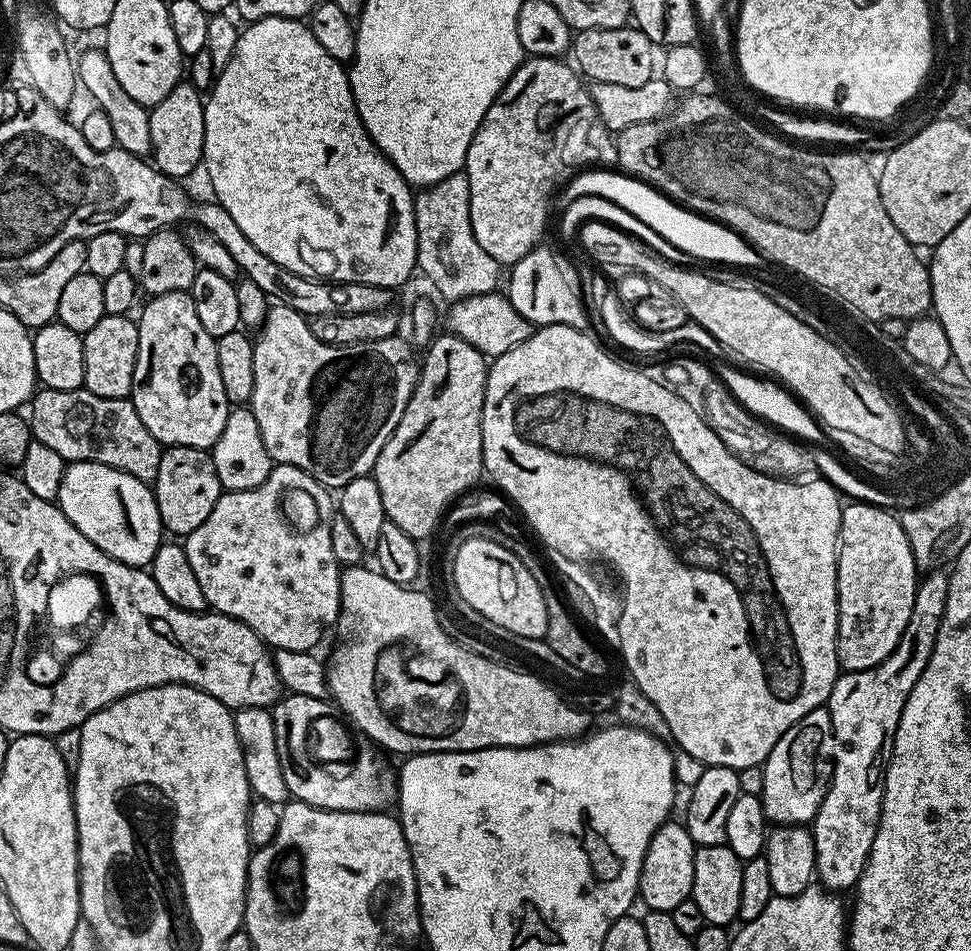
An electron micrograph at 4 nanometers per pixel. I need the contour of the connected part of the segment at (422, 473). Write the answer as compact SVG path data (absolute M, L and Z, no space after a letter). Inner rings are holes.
M451 334L437 335L428 344L425 356L422 356L420 377L416 383L402 418L390 434L386 446L378 454L371 475L376 477L378 490L382 494L382 506L387 520L394 522L398 530L406 530L412 540L423 542L446 513L469 490L477 487L476 479L484 472L482 454L482 406L486 394L489 361L470 342Z

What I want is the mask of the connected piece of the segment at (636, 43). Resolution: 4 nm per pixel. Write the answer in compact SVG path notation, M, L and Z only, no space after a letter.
M635 26L579 29L573 35L570 56L573 56L571 59L575 67L592 84L646 86L646 82L654 79L658 72L657 45L650 38L646 38L643 30Z

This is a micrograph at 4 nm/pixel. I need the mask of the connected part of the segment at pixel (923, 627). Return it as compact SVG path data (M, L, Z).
M944 570L927 573L916 585L914 610L910 610L910 622L906 622L906 630L898 646L894 646L890 658L878 662L878 666L870 670L841 671L837 675L831 694L828 695L826 707L832 719L832 729L838 747L834 752L832 783L829 784L828 793L824 795L822 806L810 827L816 847L815 879L823 887L837 894L844 894L847 888L848 891L855 889L857 882L862 878L862 870L866 866L870 850L874 846L874 834L878 830L884 797L884 775L888 769L886 761L892 756L892 748L896 745L898 718L902 718L906 698L910 698L910 690L914 690L918 678L922 678L922 670L926 670L926 662L930 662L930 654L934 654L938 630L944 625L948 577L949 573Z

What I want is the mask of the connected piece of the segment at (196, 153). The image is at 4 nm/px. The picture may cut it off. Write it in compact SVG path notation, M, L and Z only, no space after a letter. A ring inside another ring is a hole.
M181 82L162 98L162 102L151 105L150 138L151 163L173 178L185 178L195 168L201 167L204 159L204 100L201 89L191 82Z

